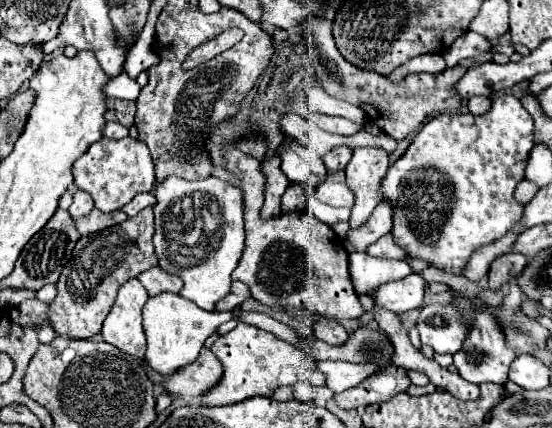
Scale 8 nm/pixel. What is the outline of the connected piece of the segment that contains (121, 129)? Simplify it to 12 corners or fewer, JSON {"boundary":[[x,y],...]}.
{"boundary":[[109,122],[105,136],[123,138],[129,134],[129,128],[117,122]]}

